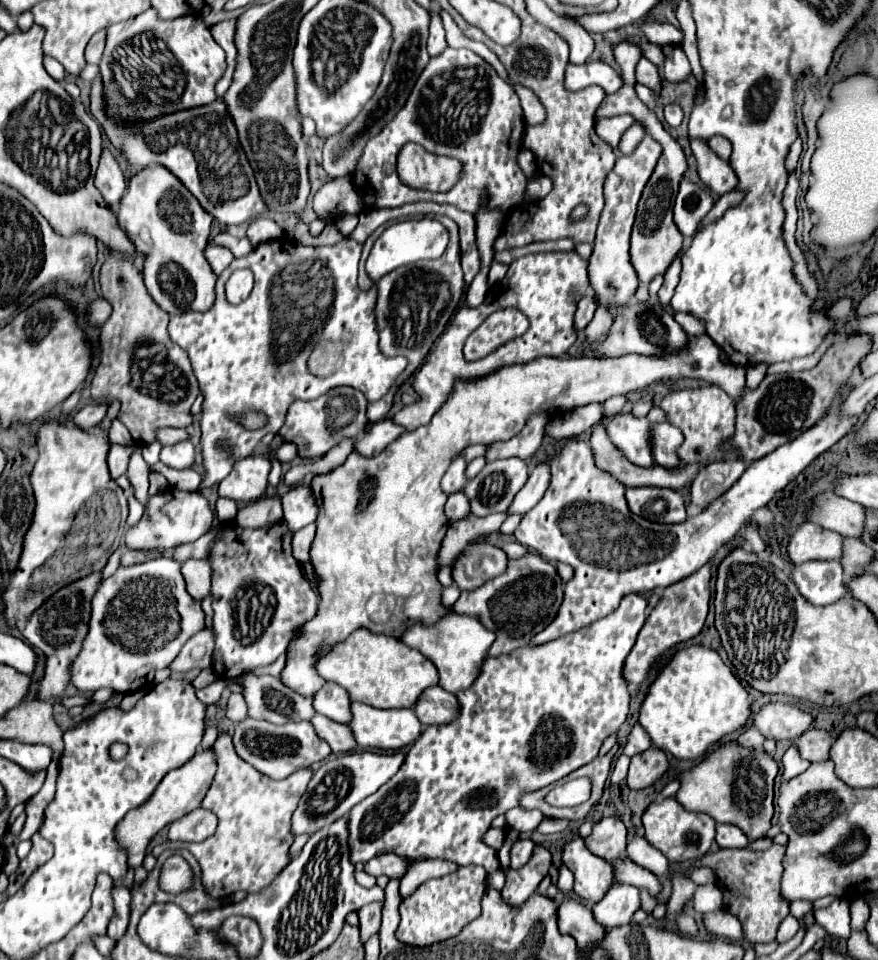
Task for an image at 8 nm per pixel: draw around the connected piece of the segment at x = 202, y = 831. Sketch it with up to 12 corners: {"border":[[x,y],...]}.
{"border":[[196,808],[170,824],[168,838],[201,842],[214,834],[216,816]]}

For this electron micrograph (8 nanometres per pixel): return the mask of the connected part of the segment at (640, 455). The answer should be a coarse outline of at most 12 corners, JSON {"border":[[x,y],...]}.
{"border":[[632,412],[606,420],[612,442],[636,466],[652,466],[652,424]]}

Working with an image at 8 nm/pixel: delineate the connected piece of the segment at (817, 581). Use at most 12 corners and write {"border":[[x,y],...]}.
{"border":[[804,562],[792,578],[808,602],[826,606],[850,590],[842,564]]}

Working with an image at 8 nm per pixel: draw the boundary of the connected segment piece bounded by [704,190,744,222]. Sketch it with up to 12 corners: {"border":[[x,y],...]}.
{"border":[[736,190],[720,196],[714,210],[704,218],[712,222],[720,218],[728,208],[744,200],[742,192]]}

